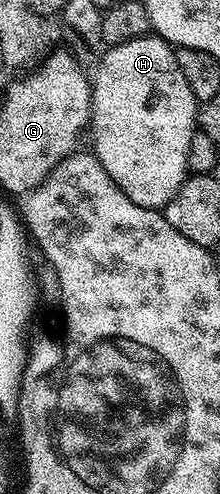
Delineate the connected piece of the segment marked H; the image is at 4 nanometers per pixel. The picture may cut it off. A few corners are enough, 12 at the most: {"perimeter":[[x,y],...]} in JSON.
{"perimeter":[[155,34],[90,79],[91,150],[162,209],[189,174],[194,93]]}

